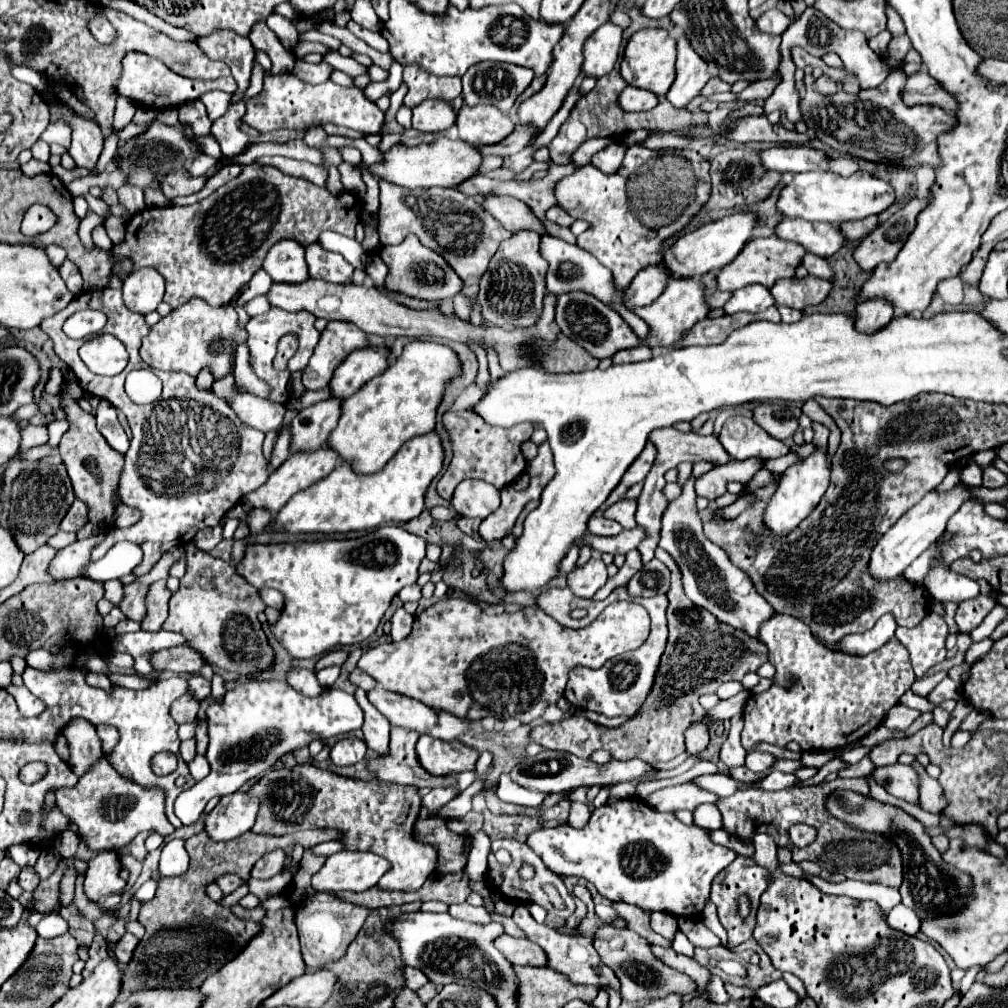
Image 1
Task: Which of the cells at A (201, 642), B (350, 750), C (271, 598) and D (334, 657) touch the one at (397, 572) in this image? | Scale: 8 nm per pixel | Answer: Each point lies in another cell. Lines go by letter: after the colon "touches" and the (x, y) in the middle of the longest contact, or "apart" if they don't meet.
A: touches (245, 578)
B: apart
C: touches (278, 591)
D: touches (335, 647)

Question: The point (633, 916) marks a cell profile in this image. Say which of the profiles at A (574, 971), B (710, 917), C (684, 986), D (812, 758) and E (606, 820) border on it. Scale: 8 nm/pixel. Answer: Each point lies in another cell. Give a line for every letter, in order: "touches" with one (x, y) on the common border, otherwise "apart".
A: touches (625, 920)
B: apart
C: touches (639, 935)
D: apart
E: touches (633, 904)

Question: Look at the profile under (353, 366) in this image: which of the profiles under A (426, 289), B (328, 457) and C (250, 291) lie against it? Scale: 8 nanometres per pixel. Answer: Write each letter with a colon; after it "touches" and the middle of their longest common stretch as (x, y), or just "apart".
A: apart
B: apart
C: apart

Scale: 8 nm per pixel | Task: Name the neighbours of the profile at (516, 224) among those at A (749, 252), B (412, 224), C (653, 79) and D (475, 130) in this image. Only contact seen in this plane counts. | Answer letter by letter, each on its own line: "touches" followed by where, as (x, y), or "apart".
A: apart
B: touches (493, 217)
C: apart
D: apart

